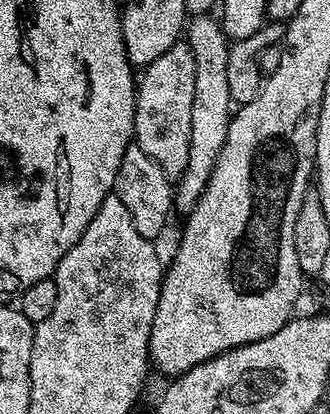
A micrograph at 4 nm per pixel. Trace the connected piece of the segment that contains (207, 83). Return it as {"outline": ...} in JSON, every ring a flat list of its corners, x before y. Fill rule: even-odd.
{"outline":[[196,16,187,23,186,41,190,52,194,52,194,112,190,116,190,160,186,164,186,172,181,174,174,186,174,206,177,211,187,212,195,208,196,201,202,196,210,176,214,172,214,164,222,152,222,144,226,144,230,111,234,103,230,96,230,83,226,80,226,60,230,40,223,32,221,23,212,16]]}

